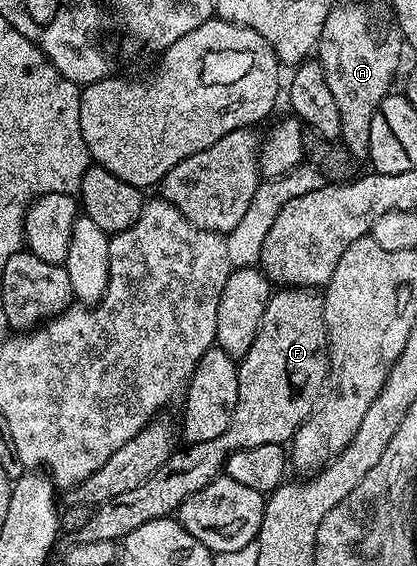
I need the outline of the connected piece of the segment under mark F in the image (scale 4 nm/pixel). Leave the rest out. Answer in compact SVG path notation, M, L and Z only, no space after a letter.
M282 287L270 295L267 310L263 310L263 318L259 322L259 334L255 334L255 342L251 342L251 350L240 357L237 365L239 378L239 398L235 402L235 414L231 414L231 426L219 434L219 438L211 438L211 442L199 442L178 447L177 451L143 482L143 486L135 486L135 490L127 490L123 494L115 494L115 498L104 500L96 505L91 522L83 526L83 530L72 533L73 544L83 542L124 541L131 530L139 530L147 522L155 522L155 518L172 517L178 506L191 494L203 490L216 476L222 475L225 462L233 452L255 446L268 444L288 445L299 430L304 420L309 419L322 399L321 387L326 387L330 379L329 370L329 335L325 325L325 301L320 291L311 288Z

